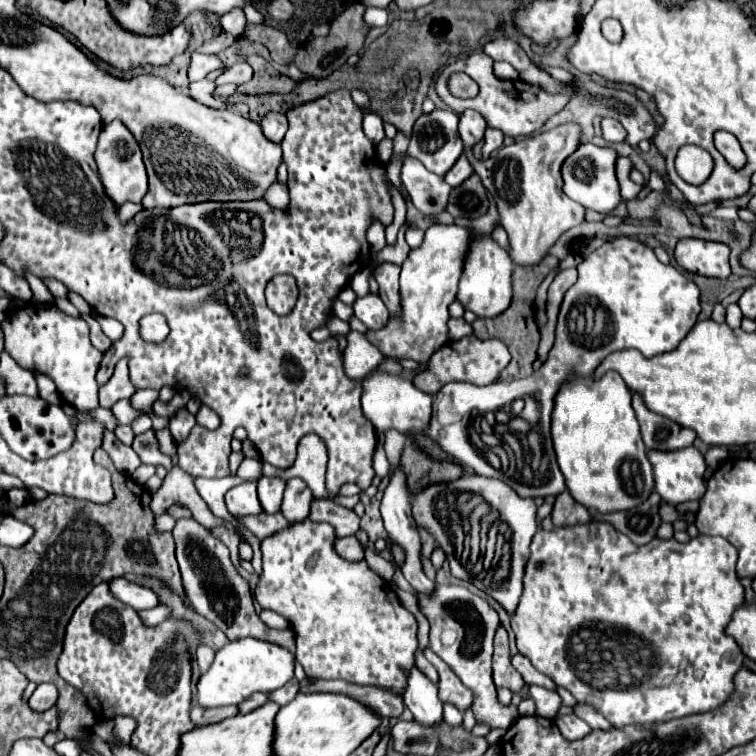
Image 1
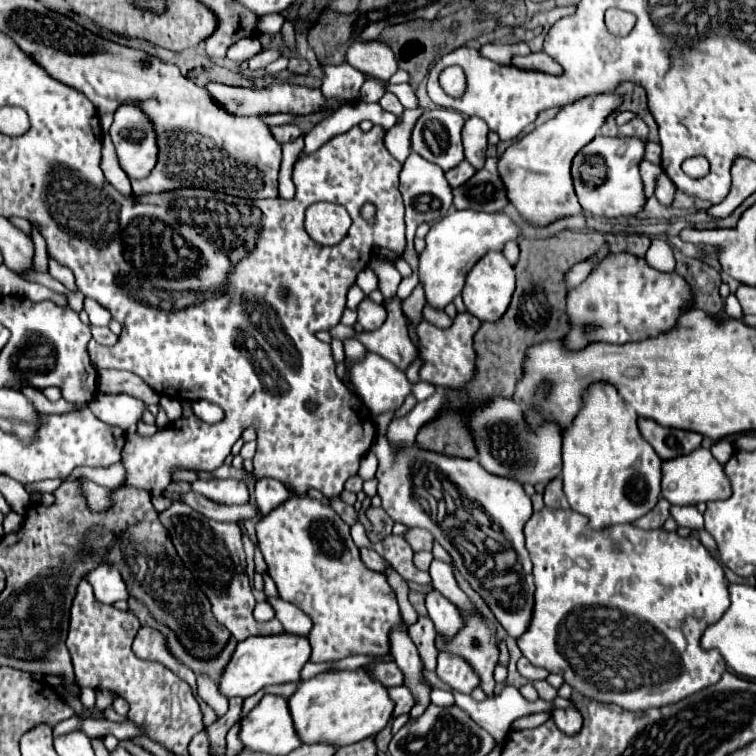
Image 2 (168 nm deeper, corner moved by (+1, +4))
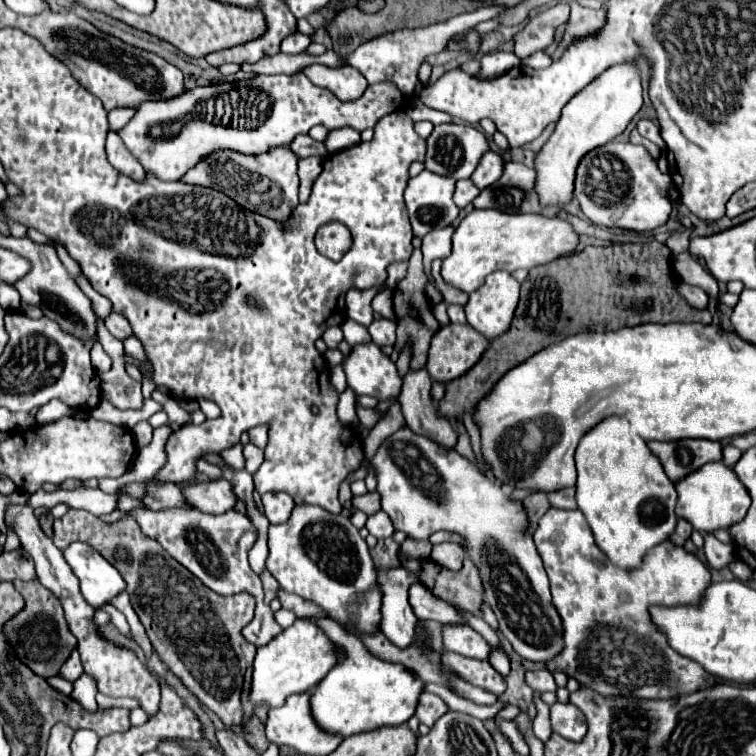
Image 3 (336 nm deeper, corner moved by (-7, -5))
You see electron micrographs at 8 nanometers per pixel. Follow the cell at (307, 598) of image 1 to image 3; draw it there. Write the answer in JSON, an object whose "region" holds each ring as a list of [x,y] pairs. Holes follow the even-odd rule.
{"region":[[[295,505],[287,523],[269,525],[269,557],[267,571],[279,581],[279,585],[297,593],[303,599],[321,605],[331,619],[341,623],[349,633],[375,633],[379,631],[379,607],[381,595],[375,579],[375,563],[369,555],[365,539],[359,535],[357,527],[345,515],[331,515],[315,505]]]}

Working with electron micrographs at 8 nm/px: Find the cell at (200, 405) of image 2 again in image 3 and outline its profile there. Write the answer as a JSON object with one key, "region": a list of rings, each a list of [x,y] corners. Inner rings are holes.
{"region":[[[197,399],[199,405],[201,405],[201,411],[205,413],[207,419],[217,419],[221,415],[221,409],[217,407],[217,403],[209,401],[209,399]]]}

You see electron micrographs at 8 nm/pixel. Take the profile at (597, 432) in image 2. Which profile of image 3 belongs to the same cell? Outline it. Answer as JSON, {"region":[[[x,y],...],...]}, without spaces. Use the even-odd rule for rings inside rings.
{"region":[[[607,417],[595,425],[575,451],[577,505],[587,517],[597,547],[621,569],[633,571],[655,545],[667,541],[675,527],[675,485],[667,479],[659,459],[629,427],[625,417]]]}

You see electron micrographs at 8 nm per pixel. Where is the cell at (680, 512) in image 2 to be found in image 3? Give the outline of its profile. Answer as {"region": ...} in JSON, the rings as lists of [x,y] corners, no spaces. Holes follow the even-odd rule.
{"region":[[[705,535],[703,551],[705,551],[709,567],[715,571],[727,567],[731,561],[737,561],[737,549],[733,545],[721,543],[715,535]]]}

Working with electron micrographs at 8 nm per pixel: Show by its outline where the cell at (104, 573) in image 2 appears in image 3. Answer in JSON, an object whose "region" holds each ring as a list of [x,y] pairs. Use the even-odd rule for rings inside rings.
{"region":[[[75,541],[63,549],[63,557],[79,579],[81,593],[89,605],[105,605],[125,589],[125,581],[119,571],[91,545]]]}

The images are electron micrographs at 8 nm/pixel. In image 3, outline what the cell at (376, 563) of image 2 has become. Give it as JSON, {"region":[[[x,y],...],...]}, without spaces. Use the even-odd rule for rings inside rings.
{"region":[[[417,583],[411,585],[409,603],[417,619],[437,621],[441,625],[465,625],[467,623],[455,607],[451,607],[447,601],[435,599],[435,595],[431,595],[425,587],[419,587]]]}

